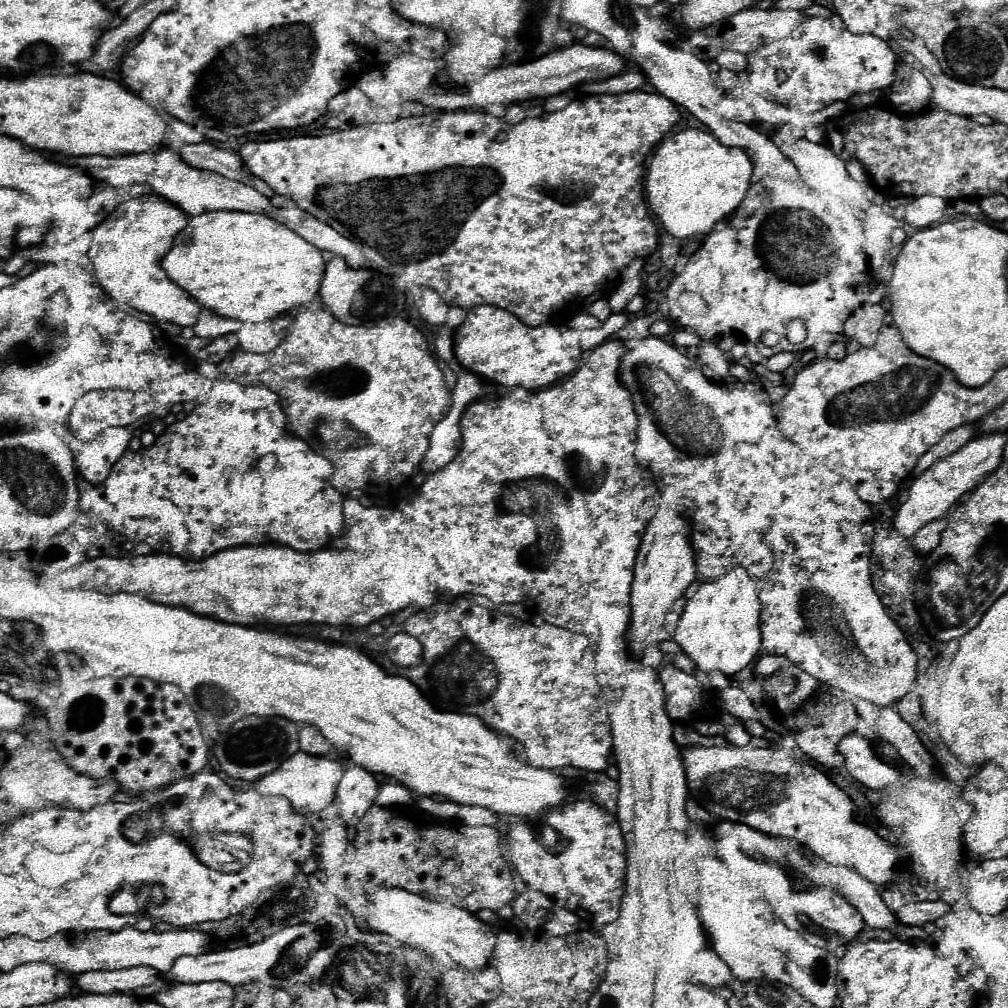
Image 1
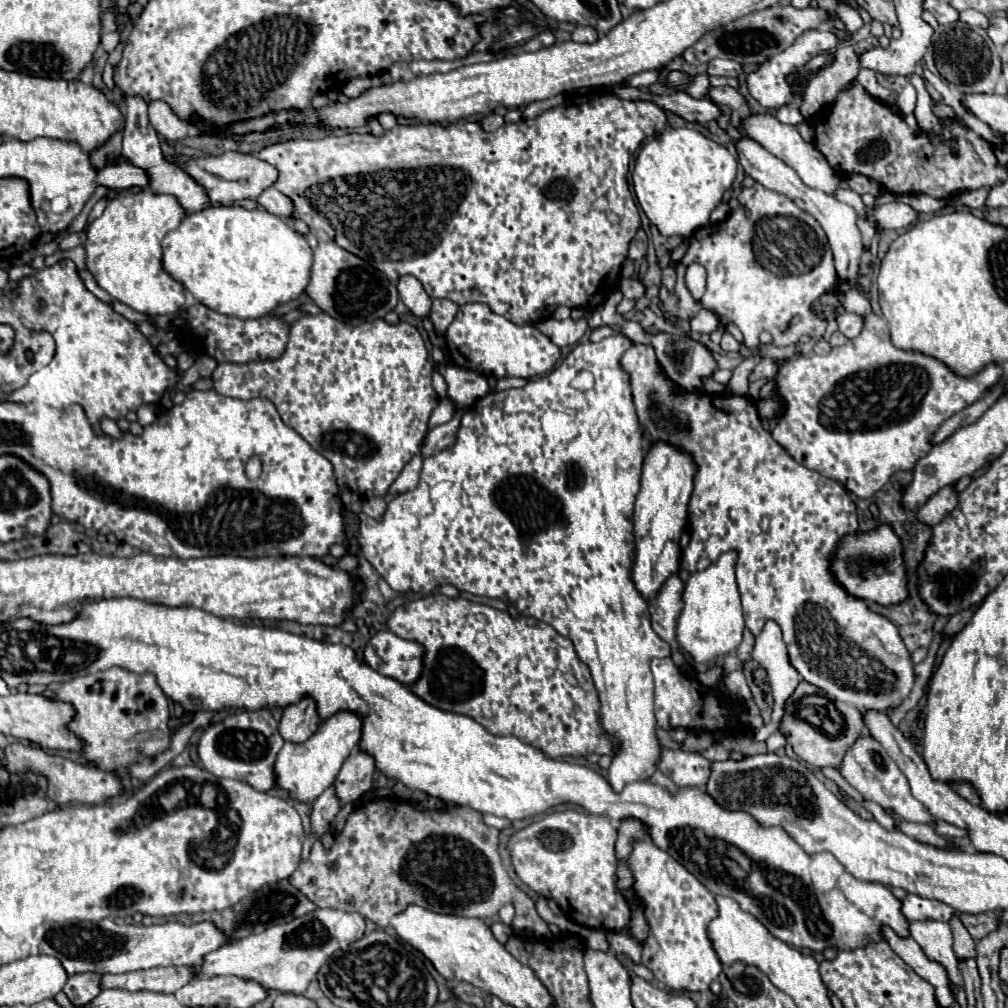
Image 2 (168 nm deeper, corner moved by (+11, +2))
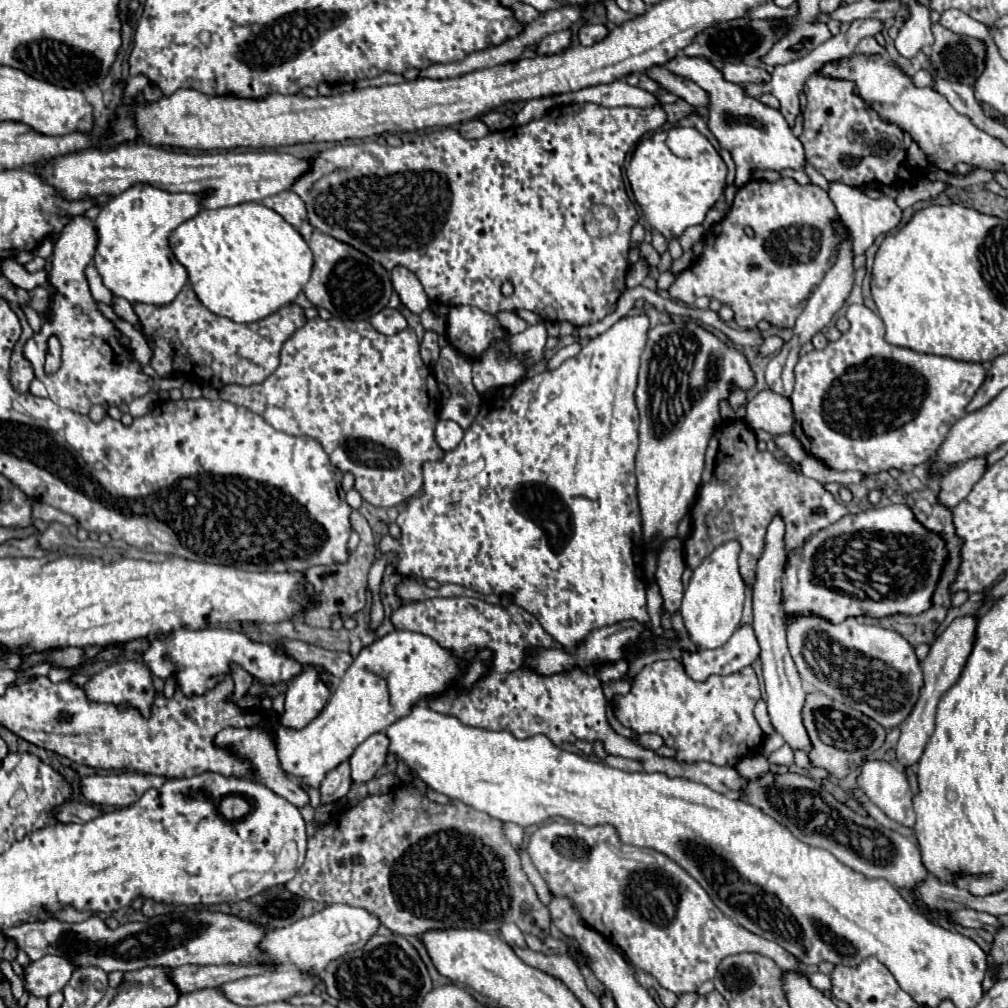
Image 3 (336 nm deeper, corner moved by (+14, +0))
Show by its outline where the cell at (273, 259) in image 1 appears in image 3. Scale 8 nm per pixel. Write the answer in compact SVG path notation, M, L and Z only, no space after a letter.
M246 202L218 210L202 208L194 218L186 220L172 232L170 246L178 262L188 270L188 278L198 300L210 312L240 324L258 322L282 306L294 302L312 272L312 250L300 232L290 226L278 212L266 208L260 202Z

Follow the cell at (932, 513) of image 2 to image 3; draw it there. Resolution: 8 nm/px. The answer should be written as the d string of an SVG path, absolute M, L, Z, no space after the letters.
M986 456L984 458L972 458L972 462L962 462L960 466L956 466L952 472L948 472L942 480L942 490L940 490L940 502L944 506L954 508L960 500L964 500L968 496L968 492L972 490L972 486L984 476L984 472L988 470L988 462Z

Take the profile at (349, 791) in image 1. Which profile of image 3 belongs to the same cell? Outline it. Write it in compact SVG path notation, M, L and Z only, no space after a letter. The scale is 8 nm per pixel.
M376 732L368 736L350 756L352 780L354 782L368 782L374 778L376 770L386 762L388 756L388 736L384 732Z

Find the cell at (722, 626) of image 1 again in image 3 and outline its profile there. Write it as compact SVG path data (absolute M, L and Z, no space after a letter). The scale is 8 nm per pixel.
M728 540L726 544L720 544L694 570L690 584L684 590L684 600L682 600L680 610L682 610L686 630L690 634L690 640L698 648L712 650L712 648L724 646L728 642L728 638L734 634L734 630L740 626L746 584L740 576L738 554L740 554L740 544L736 540Z

